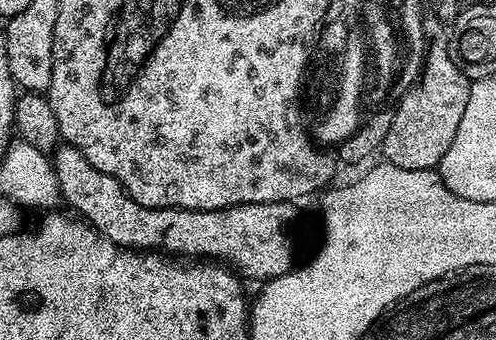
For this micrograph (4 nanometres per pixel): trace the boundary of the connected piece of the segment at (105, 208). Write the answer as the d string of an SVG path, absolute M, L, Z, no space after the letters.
M62 143L57 151L52 153L53 169L55 170L55 178L59 178L59 190L61 191L61 199L67 205L70 204L74 208L72 211L90 228L94 228L99 234L103 234L111 242L115 242L121 248L132 248L139 252L156 252L172 256L174 258L188 258L193 262L220 262L234 270L242 277L250 276L253 280L261 280L260 282L268 282L274 280L276 276L282 276L288 272L294 271L295 263L293 259L297 256L297 212L292 203L288 200L280 200L279 202L271 202L270 204L237 204L233 208L220 208L219 210L211 210L210 212L194 212L192 208L144 208L139 202L135 202L126 192L125 187L121 185L115 178L111 178L111 174L103 174L103 170L95 170L95 166L91 166L91 162L87 162L87 158L83 158L83 154L79 149L71 144Z

